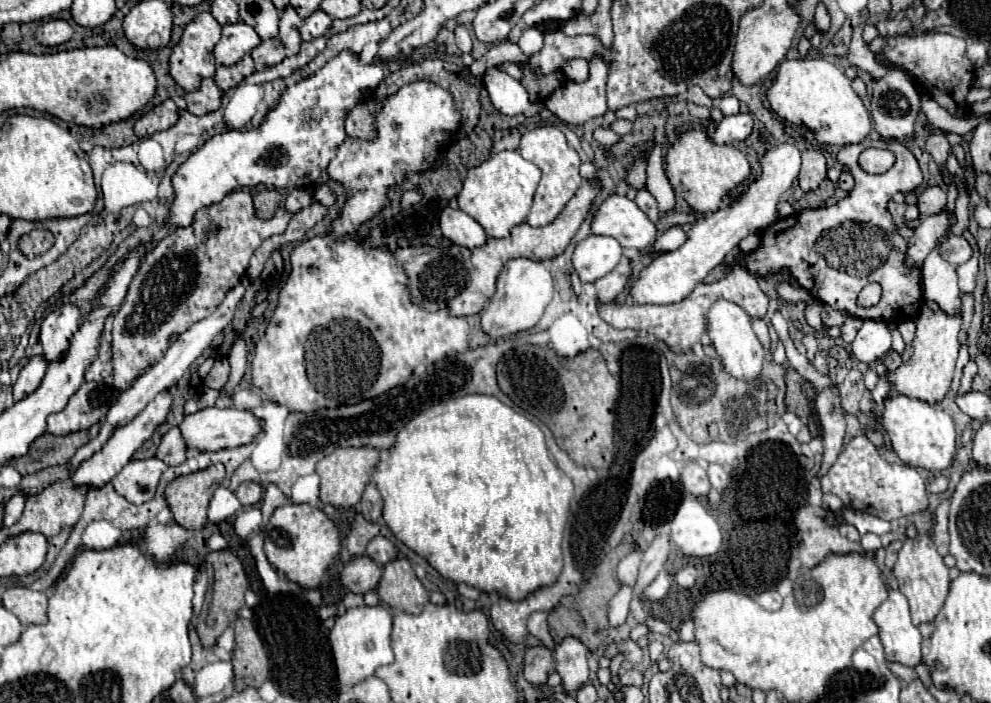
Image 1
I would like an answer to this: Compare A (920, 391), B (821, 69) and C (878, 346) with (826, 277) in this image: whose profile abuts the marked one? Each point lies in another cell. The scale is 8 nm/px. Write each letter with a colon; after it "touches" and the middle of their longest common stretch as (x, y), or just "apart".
A: touches (919, 308)
B: touches (858, 142)
C: touches (875, 319)

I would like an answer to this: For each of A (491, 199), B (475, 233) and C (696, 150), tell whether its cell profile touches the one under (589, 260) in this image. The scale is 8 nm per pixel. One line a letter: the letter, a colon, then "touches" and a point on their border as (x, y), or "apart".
A: apart
B: apart
C: apart

